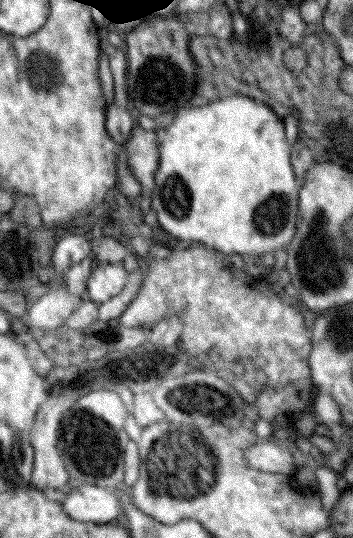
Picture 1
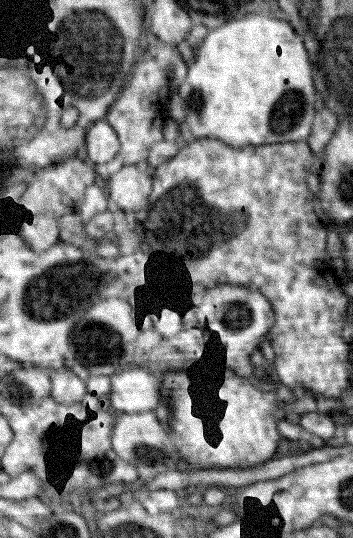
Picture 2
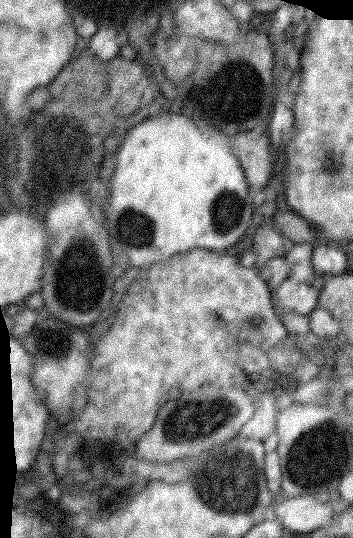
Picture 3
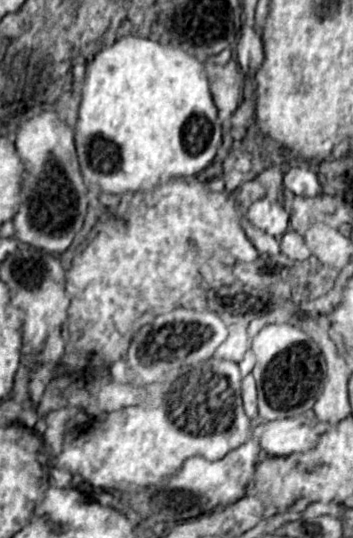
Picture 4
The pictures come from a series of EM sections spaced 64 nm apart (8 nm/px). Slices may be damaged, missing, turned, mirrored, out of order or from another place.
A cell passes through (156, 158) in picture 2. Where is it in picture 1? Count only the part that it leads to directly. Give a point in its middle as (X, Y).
(110, 247)

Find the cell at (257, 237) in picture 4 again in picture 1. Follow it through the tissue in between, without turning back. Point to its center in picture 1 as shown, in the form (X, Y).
(115, 308)

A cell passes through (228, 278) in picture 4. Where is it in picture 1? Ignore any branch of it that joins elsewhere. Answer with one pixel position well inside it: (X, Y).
(168, 331)

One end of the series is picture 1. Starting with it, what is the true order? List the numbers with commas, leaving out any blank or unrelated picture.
1, 4, 3, 2

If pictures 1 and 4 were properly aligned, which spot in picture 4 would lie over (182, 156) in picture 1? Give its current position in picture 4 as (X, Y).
(188, 91)

